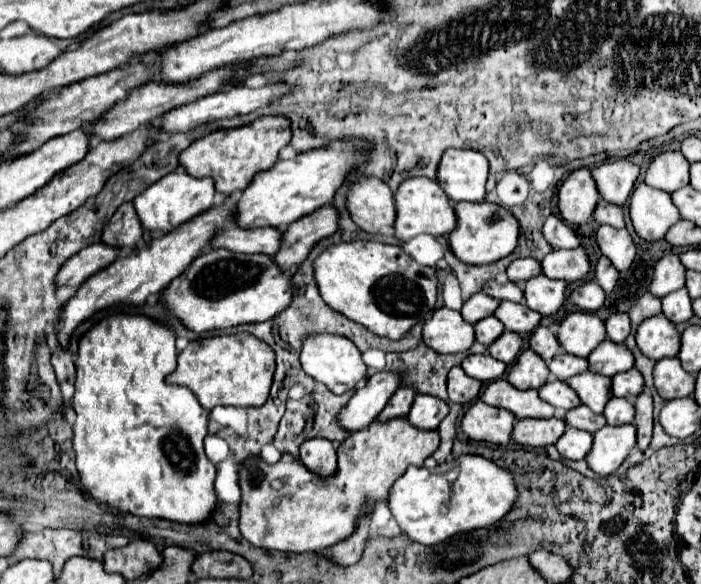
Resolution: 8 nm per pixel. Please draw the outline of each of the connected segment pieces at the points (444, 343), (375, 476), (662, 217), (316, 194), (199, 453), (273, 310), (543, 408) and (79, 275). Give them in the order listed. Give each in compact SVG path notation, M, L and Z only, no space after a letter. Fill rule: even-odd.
M440 308L424 324L422 342L438 354L466 352L474 342L474 326L466 324L460 312Z
M394 418L384 422L384 426L380 420L374 420L364 430L350 434L338 450L338 472L330 480L320 480L320 476L314 476L314 472L310 472L298 458L292 458L290 454L282 454L276 464L266 464L260 456L250 456L238 470L238 486L242 490L240 532L252 546L296 554L318 552L330 544L338 544L338 540L344 540L350 536L350 532L354 532L354 524L366 510L368 502L376 504L378 500L386 500L390 486L406 472L406 468L422 466L438 446L438 430L422 430L412 426L408 418Z
M638 184L628 210L636 234L646 242L662 240L668 228L680 220L678 210L670 204L670 194L646 184Z
M362 140L330 142L326 148L302 152L292 160L278 160L270 170L258 172L242 190L236 204L234 224L238 228L278 228L286 230L288 224L330 204L334 192L342 186L352 166L366 158L366 144Z
M108 316L102 322L98 322L88 334L82 336L80 340L80 350L78 350L78 360L76 360L76 392L74 392L74 412L76 412L76 422L74 422L74 450L76 450L76 468L80 474L80 484L82 488L98 502L98 504L108 504L112 508L118 508L122 512L130 512L134 516L142 518L162 518L162 520L172 520L180 524L204 524L212 518L218 496L214 492L214 478L216 478L216 468L214 464L206 458L204 454L204 436L208 434L208 412L202 412L202 406L186 388L174 388L166 384L166 376L176 370L176 336L170 328L164 324L158 324L146 316Z
M210 250L194 258L194 262L166 286L162 292L162 304L184 324L184 328L204 334L248 322L266 322L290 304L290 296L290 278L278 272L278 266L270 256Z
M498 378L488 384L484 394L480 396L482 402L504 408L514 414L516 420L520 418L552 418L554 406L540 400L538 390L518 390L508 380Z
M94 244L94 246L82 248L80 252L76 252L72 258L68 258L62 264L62 268L54 280L56 288L80 286L94 272L106 268L106 264L112 264L116 260L116 254L120 254L120 250L116 250L112 246L104 246L104 244Z

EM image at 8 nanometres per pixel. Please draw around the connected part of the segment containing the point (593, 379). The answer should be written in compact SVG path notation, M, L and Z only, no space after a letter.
M584 372L566 380L566 384L578 394L580 402L586 404L594 414L602 414L606 402L610 400L610 378L598 376L594 372Z

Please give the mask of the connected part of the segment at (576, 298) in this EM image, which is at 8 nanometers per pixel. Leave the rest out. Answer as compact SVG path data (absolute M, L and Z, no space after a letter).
M594 280L578 286L570 294L570 302L586 312L596 312L604 304L604 298L606 294L602 292L602 288L598 288L598 284L594 284Z

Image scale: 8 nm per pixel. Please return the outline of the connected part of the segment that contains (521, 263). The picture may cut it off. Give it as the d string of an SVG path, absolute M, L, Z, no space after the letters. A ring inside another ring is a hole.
M518 258L514 260L508 270L506 270L508 278L516 284L524 284L526 280L534 278L534 276L540 276L542 274L542 266L538 260L530 260L530 258Z

